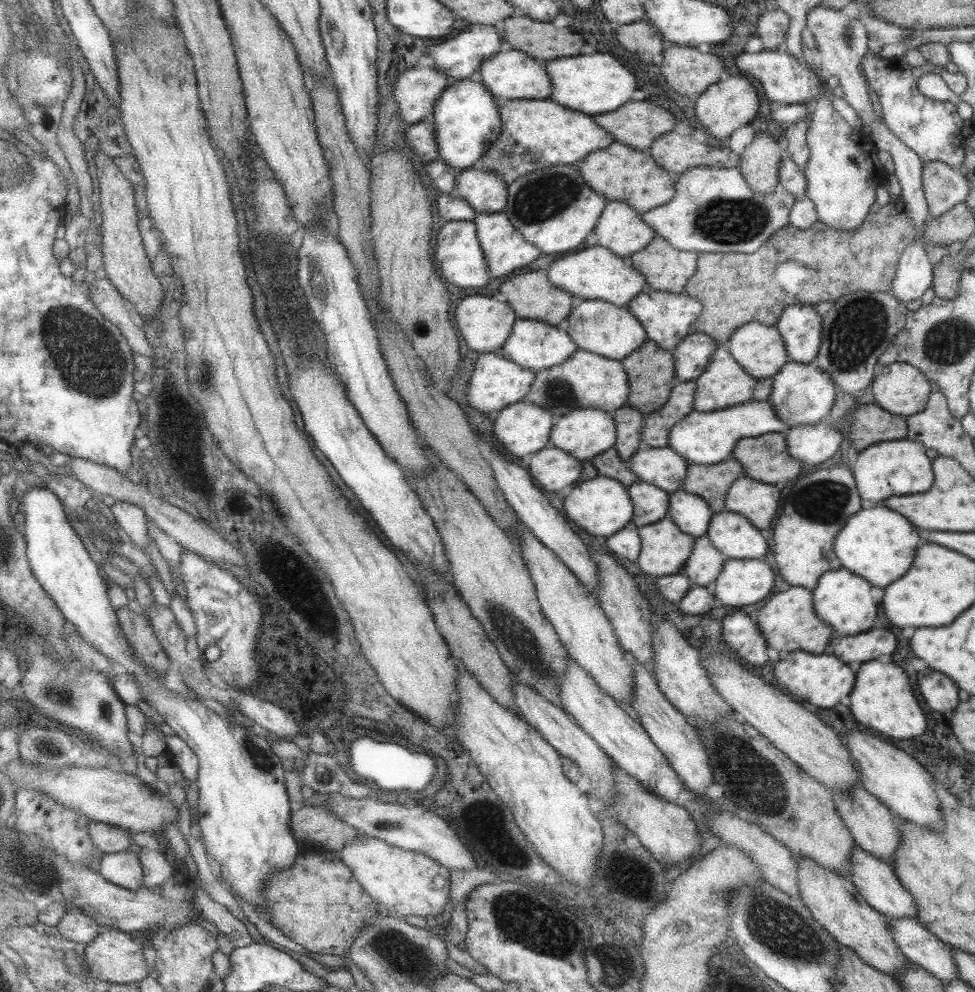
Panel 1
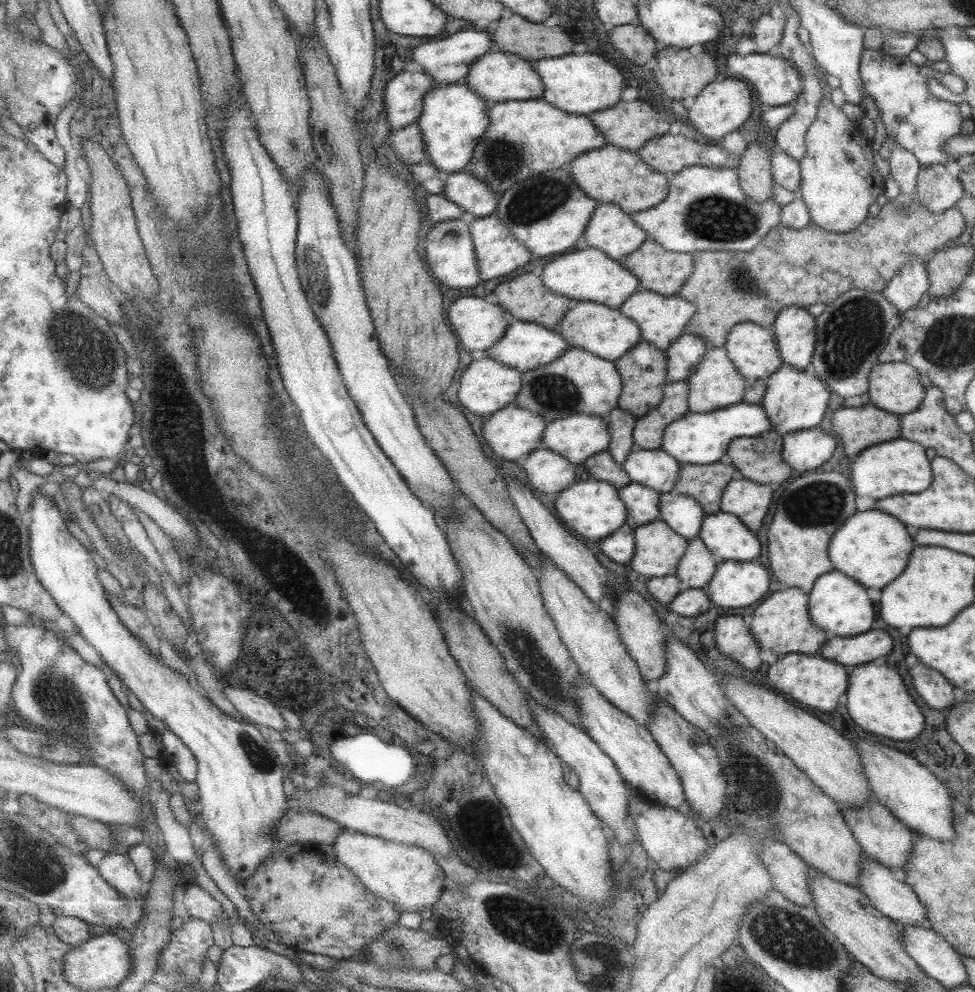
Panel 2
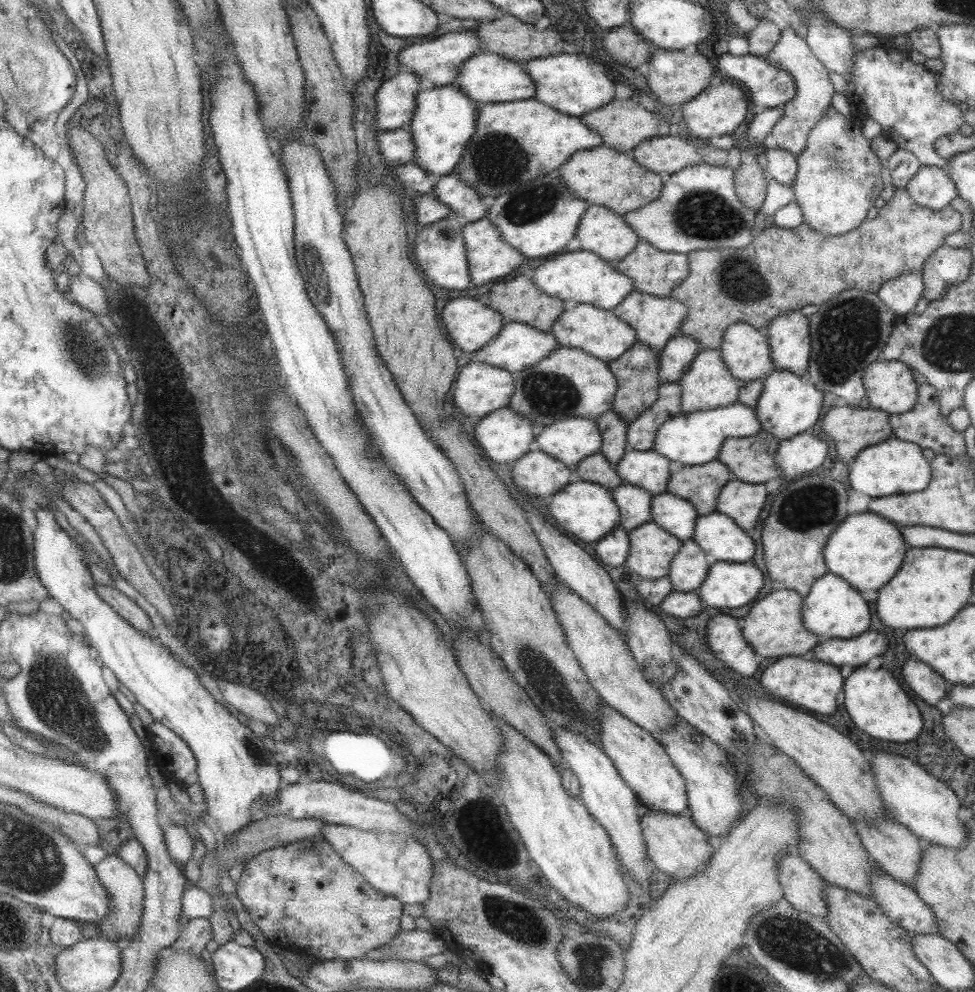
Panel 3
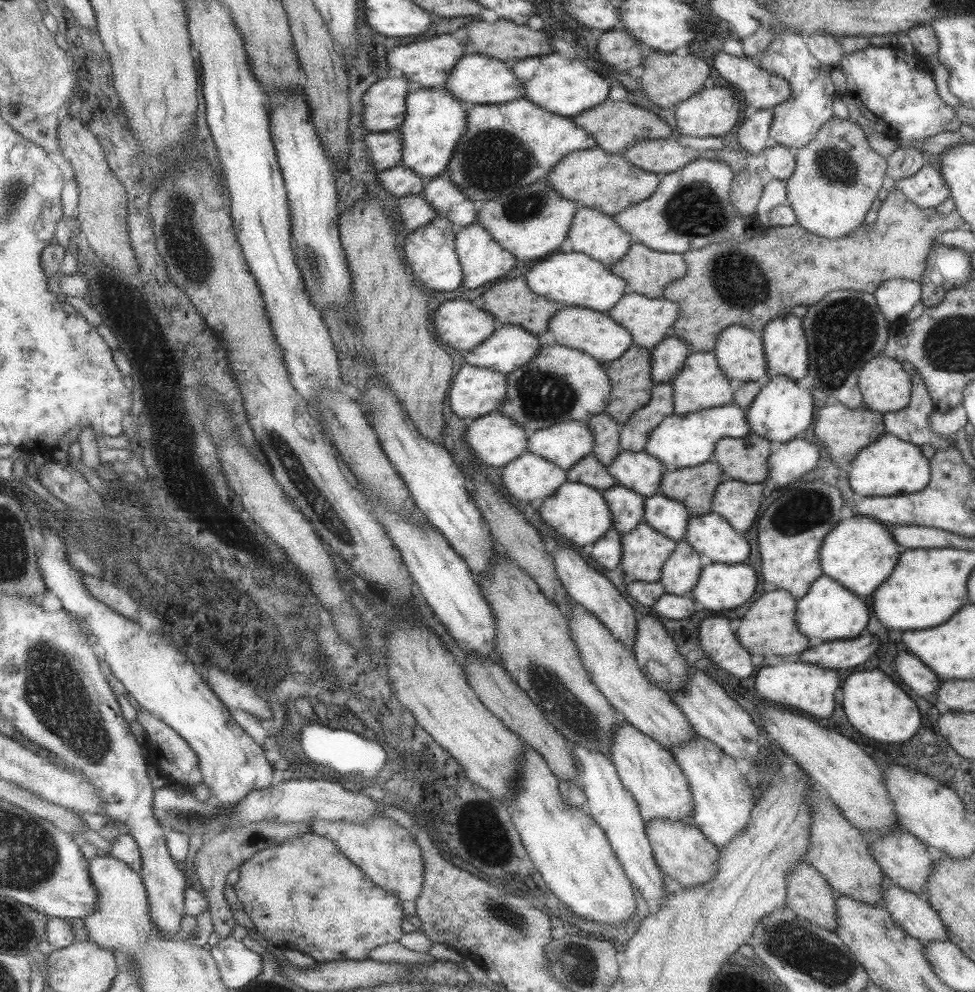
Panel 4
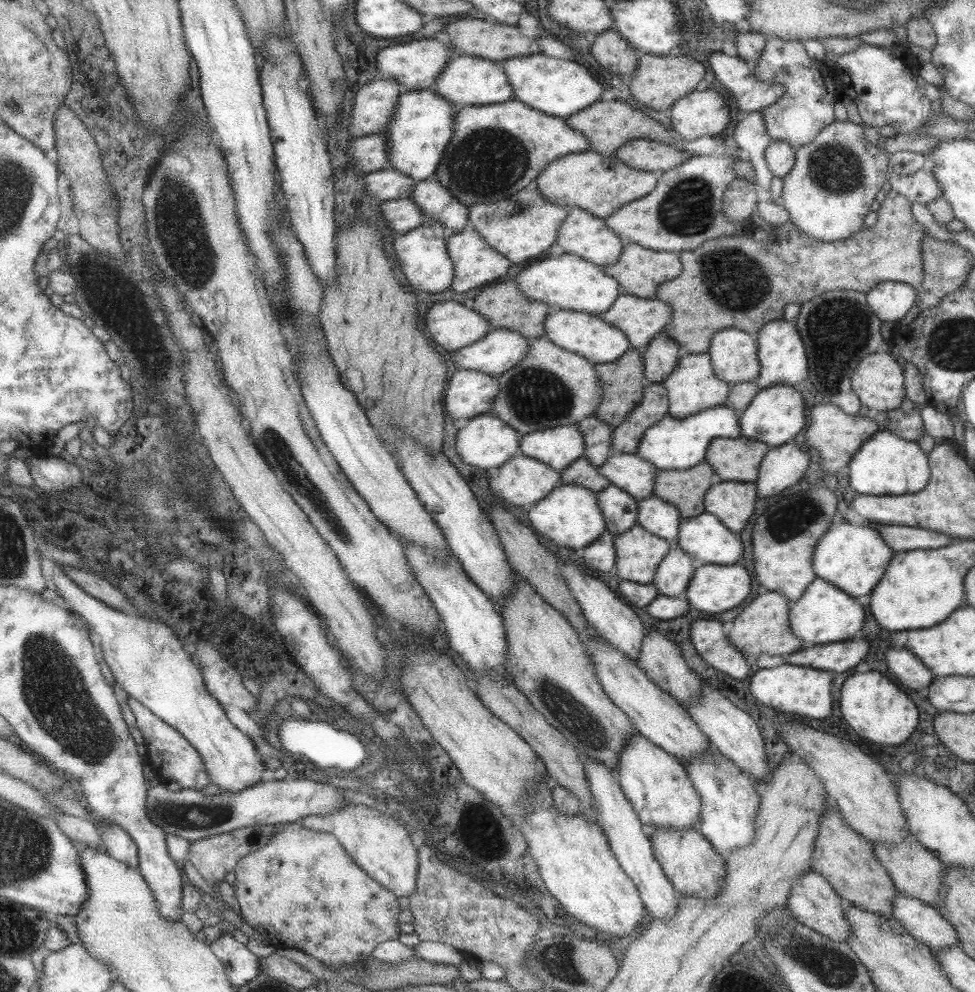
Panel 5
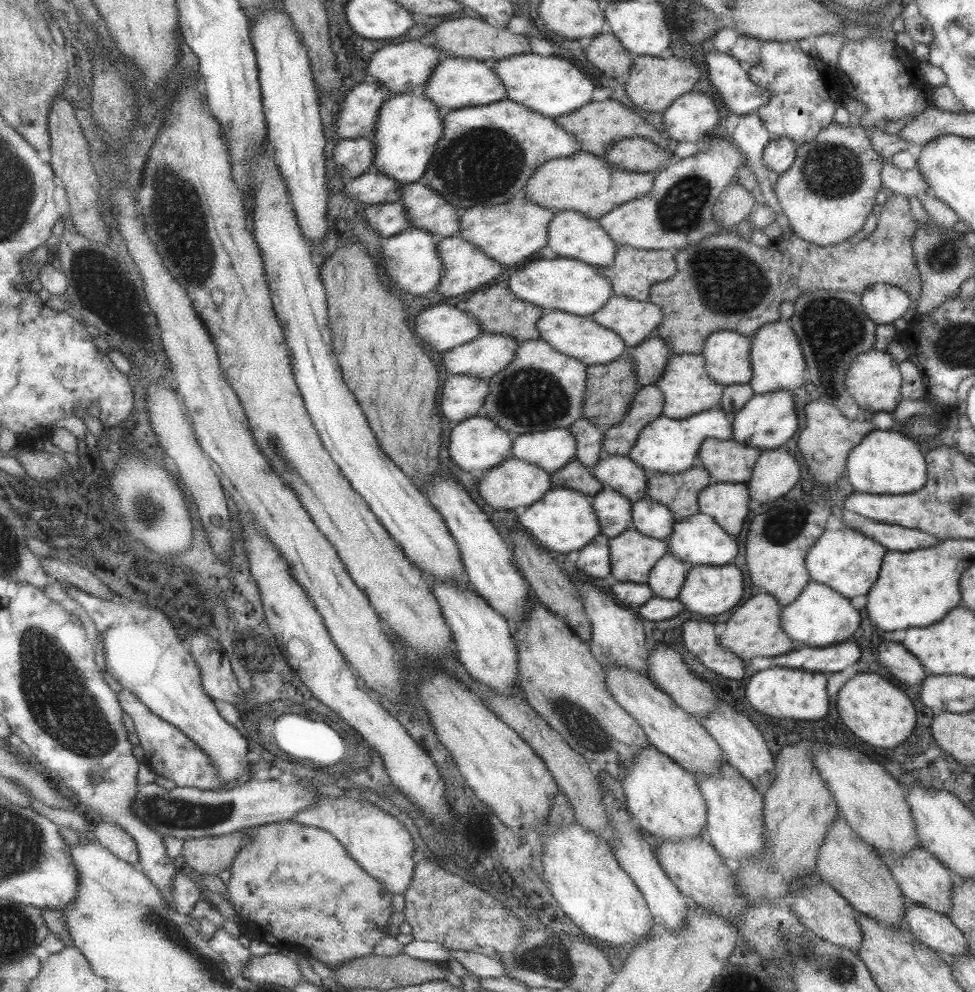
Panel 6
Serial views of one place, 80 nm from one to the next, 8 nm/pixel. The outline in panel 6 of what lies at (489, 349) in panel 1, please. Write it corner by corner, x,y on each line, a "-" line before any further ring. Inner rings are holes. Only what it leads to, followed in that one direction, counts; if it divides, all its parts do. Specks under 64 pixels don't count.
454,304
425,308
414,317
414,325
416,337
426,348
431,347
438,353
465,344
482,332
478,322

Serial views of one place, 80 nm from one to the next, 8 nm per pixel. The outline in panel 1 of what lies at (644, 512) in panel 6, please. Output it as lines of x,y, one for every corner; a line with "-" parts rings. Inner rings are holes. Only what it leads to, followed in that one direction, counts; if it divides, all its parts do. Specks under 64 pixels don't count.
680,488
668,493
665,516
670,518
681,532
689,536
703,536
712,514
712,510
700,496

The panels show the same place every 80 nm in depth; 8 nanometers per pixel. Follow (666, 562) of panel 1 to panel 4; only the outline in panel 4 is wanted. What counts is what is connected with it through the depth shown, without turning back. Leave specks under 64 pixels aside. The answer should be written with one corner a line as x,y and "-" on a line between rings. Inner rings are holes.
641,522
631,532
620,536
619,568
627,579
658,581
660,568
673,552
675,545
674,540

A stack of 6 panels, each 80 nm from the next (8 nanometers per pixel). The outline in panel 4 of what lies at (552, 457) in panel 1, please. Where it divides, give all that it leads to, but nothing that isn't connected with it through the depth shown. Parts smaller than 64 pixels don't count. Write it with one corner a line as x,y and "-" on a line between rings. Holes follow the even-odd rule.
523,452
503,466
501,486
519,502
542,502
566,481
566,471
552,462

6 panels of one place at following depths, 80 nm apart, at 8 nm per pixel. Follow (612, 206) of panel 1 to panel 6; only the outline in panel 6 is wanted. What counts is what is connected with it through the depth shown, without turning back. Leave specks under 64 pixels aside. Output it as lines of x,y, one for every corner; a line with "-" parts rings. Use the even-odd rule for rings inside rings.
555,211
547,223
547,240
544,244
557,257
573,258
591,266
611,266
616,245
599,226
597,219
587,219
577,211

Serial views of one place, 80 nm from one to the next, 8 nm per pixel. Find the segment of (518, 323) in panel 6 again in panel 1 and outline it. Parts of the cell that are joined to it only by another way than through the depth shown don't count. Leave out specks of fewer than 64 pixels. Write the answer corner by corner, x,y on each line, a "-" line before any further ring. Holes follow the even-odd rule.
525,272
523,276
515,276
499,286
497,296
504,300
515,313
517,319
541,320
551,326
561,327
564,318
581,299
549,285
547,274
543,272

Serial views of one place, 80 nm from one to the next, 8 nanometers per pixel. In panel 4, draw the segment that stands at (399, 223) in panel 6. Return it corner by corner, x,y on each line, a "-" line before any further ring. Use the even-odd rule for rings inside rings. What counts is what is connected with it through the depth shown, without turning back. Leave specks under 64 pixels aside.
420,193
397,198
395,207
397,207
395,208
395,214
399,216
403,228
409,232
427,224
431,219
437,218
433,207
429,207
425,203
425,199

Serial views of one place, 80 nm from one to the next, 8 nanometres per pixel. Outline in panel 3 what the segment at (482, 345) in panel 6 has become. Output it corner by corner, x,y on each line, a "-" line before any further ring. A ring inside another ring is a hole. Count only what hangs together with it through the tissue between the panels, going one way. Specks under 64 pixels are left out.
506,320
501,330
485,346
476,350
473,360
475,362
487,363
495,368
502,368
507,372
514,373
522,368
535,364
538,360
547,356
560,344
548,332
541,332
529,324

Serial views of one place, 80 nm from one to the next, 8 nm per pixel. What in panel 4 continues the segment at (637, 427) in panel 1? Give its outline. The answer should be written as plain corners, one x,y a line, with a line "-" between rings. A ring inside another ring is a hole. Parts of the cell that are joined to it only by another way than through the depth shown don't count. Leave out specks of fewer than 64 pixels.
603,412
590,416
587,421
588,431
592,434
590,454
597,462
607,466
619,453
618,430
621,424
609,419

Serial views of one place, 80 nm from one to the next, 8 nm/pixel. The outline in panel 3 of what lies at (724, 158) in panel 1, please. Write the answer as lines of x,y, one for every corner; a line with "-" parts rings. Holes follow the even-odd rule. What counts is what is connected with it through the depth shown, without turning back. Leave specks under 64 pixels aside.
669,135
643,140
633,150
625,154
629,154
630,158
635,160
636,164
639,164
646,170
664,176
669,176
687,166
701,163
713,166
725,166
733,171
742,164
740,160
742,153
737,148
732,147
730,150
719,150
719,148
704,146
700,143
695,144
693,140
684,141
678,137
674,138

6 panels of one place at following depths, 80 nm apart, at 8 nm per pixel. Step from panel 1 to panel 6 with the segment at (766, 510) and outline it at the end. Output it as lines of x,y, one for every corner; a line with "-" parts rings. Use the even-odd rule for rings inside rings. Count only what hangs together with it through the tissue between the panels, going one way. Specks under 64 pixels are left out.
711,481
697,493
698,512
711,518
727,533
736,536
747,516
746,483

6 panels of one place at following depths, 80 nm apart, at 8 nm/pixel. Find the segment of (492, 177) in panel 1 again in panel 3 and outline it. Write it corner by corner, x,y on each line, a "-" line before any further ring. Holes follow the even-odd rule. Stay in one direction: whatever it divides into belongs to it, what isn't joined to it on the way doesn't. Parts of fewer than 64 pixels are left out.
455,172
443,175
431,190
435,201
443,203
457,218
463,217
465,222
475,222
485,216
489,202
470,185
459,181

